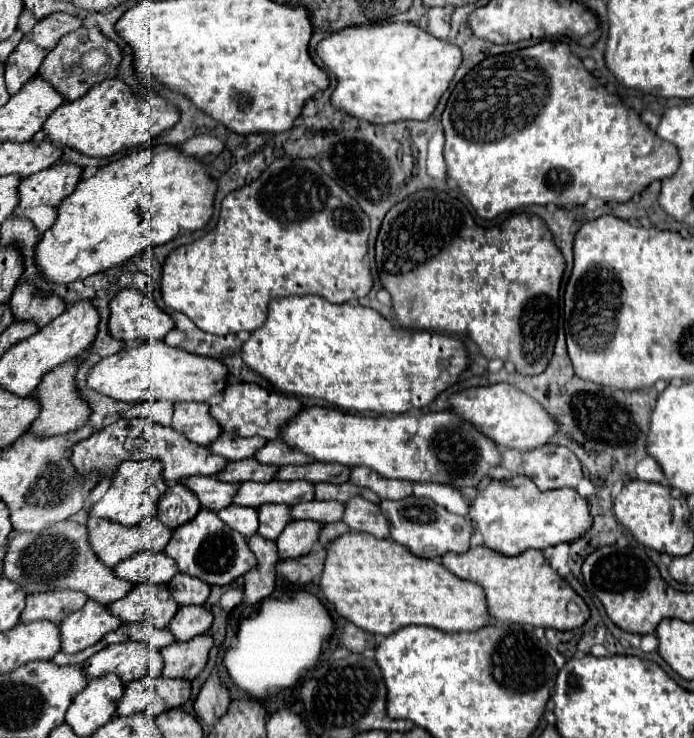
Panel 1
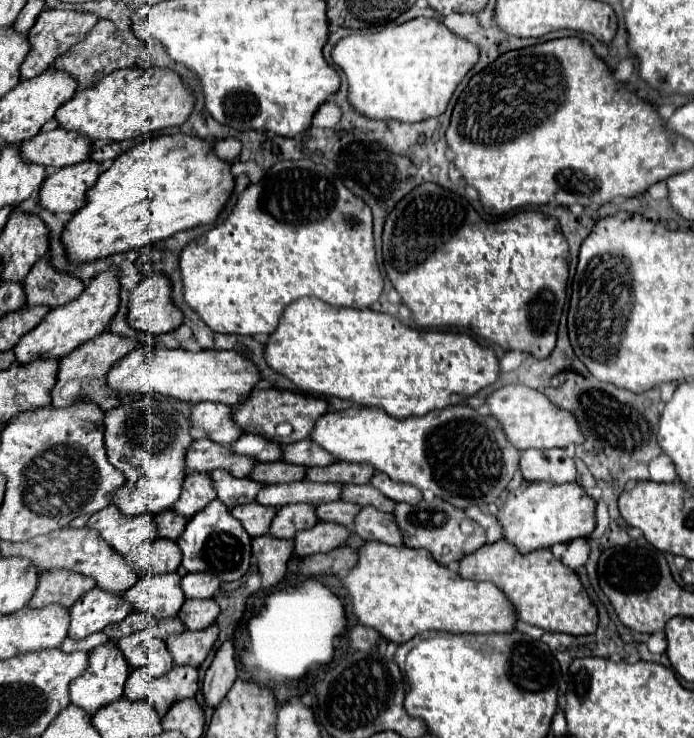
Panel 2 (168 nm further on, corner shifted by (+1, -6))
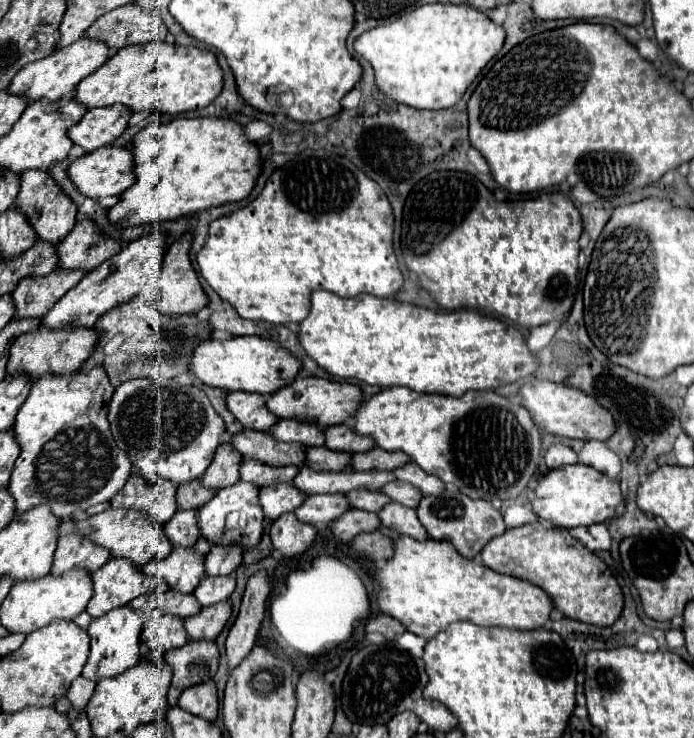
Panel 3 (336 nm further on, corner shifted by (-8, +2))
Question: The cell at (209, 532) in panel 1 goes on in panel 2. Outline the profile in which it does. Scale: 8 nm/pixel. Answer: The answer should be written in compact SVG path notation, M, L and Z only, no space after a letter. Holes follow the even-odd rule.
M213 499L205 509L187 521L183 535L177 539L183 553L183 567L189 573L211 573L217 575L221 583L231 583L241 579L251 563L251 537L245 533L241 523L231 517L229 509Z

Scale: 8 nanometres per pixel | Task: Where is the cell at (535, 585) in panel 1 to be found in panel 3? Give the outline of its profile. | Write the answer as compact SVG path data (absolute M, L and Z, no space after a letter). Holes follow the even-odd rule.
M540 521L506 529L504 535L494 537L480 553L486 567L506 573L542 587L554 601L556 609L566 617L608 627L624 609L624 593L608 569L608 565L588 551L568 529L544 529Z

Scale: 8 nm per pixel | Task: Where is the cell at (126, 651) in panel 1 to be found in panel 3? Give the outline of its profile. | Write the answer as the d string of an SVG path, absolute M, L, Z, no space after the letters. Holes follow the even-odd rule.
M154 613L154 617L144 625L142 639L152 651L166 653L174 647L182 647L188 641L188 635L184 633L184 621L180 617Z

